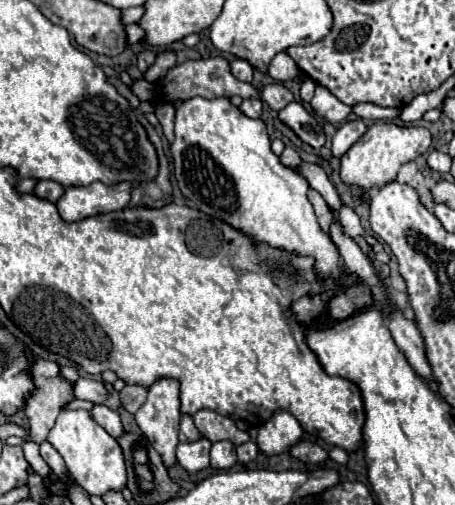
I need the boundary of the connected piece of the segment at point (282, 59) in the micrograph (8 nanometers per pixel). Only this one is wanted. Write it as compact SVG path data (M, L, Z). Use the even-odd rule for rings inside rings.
M278 53L268 65L268 73L276 81L292 81L298 75L298 67L288 53Z

